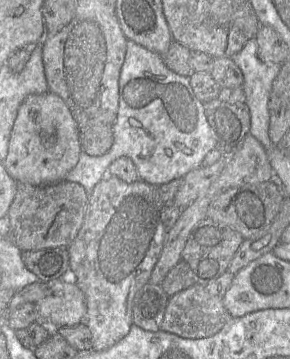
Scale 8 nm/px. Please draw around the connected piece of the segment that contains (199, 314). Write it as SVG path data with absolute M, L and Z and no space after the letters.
M195 283L169 298L160 330L188 339L206 338L218 333L230 318L222 298L209 294L203 285Z

